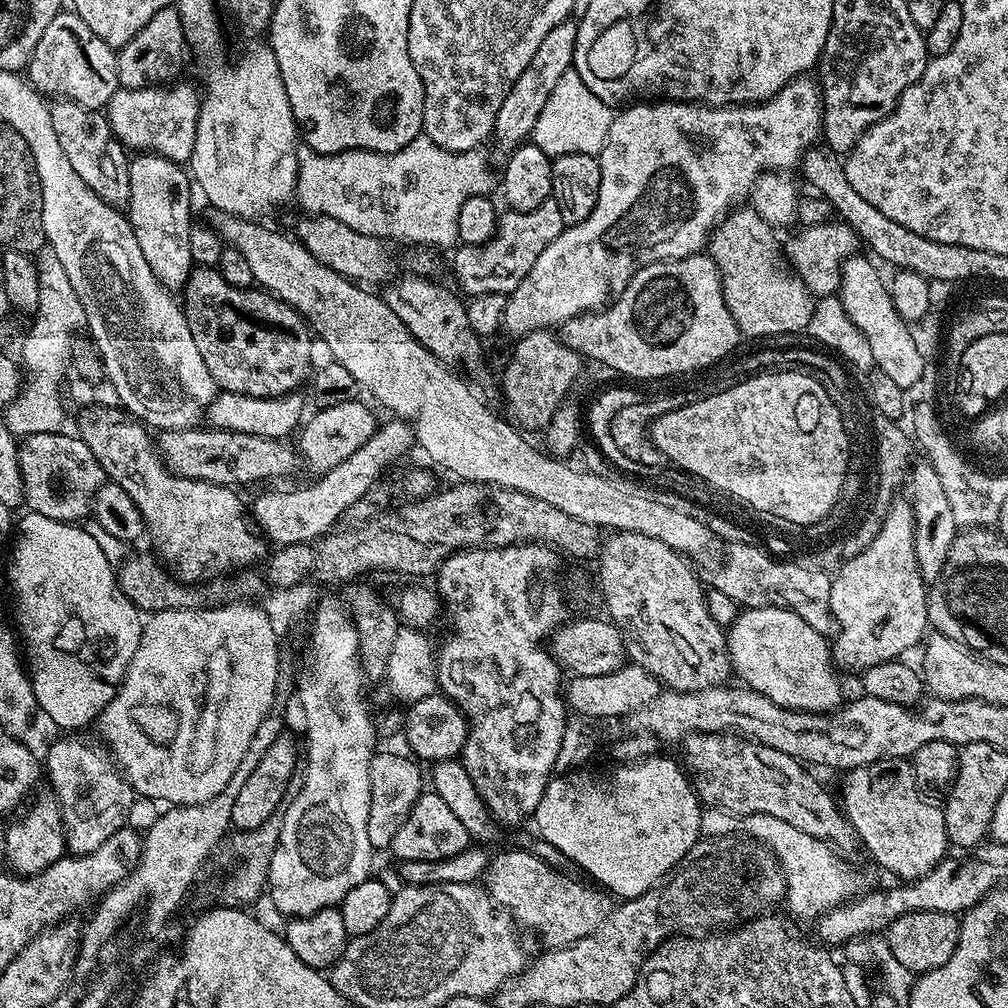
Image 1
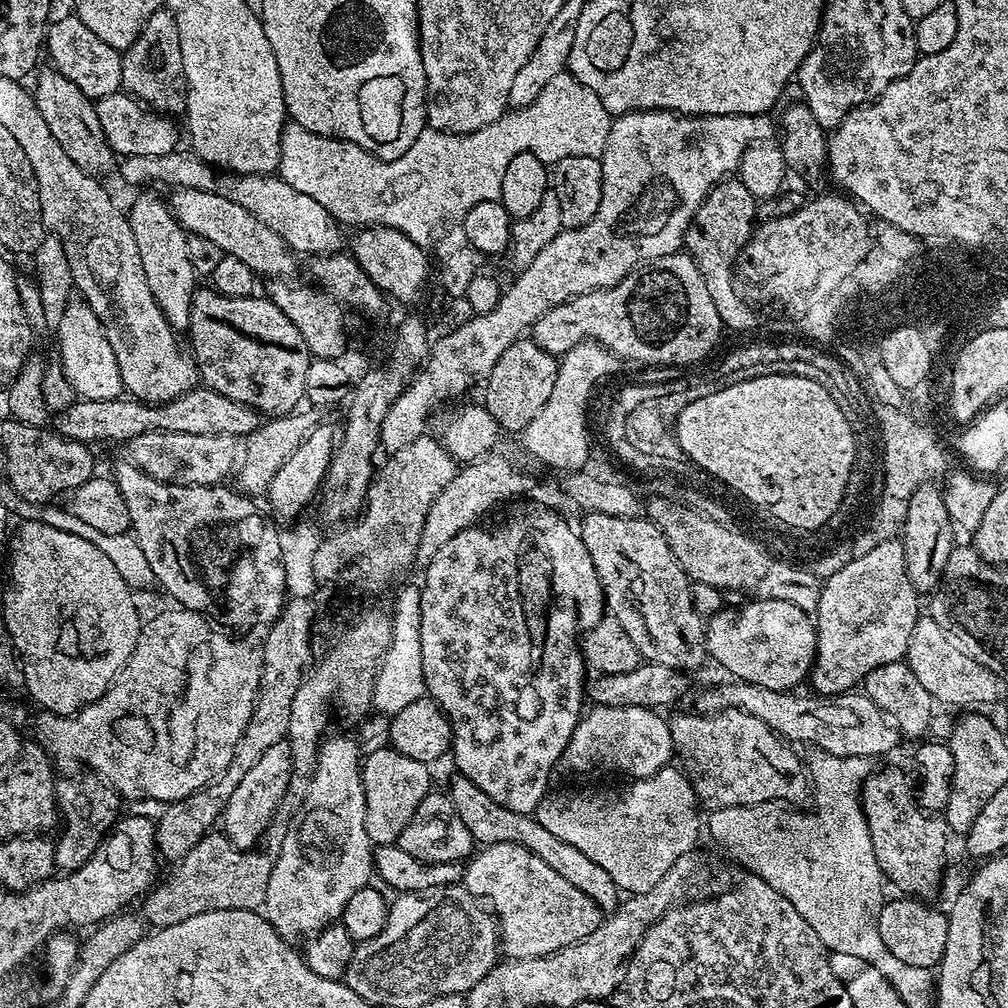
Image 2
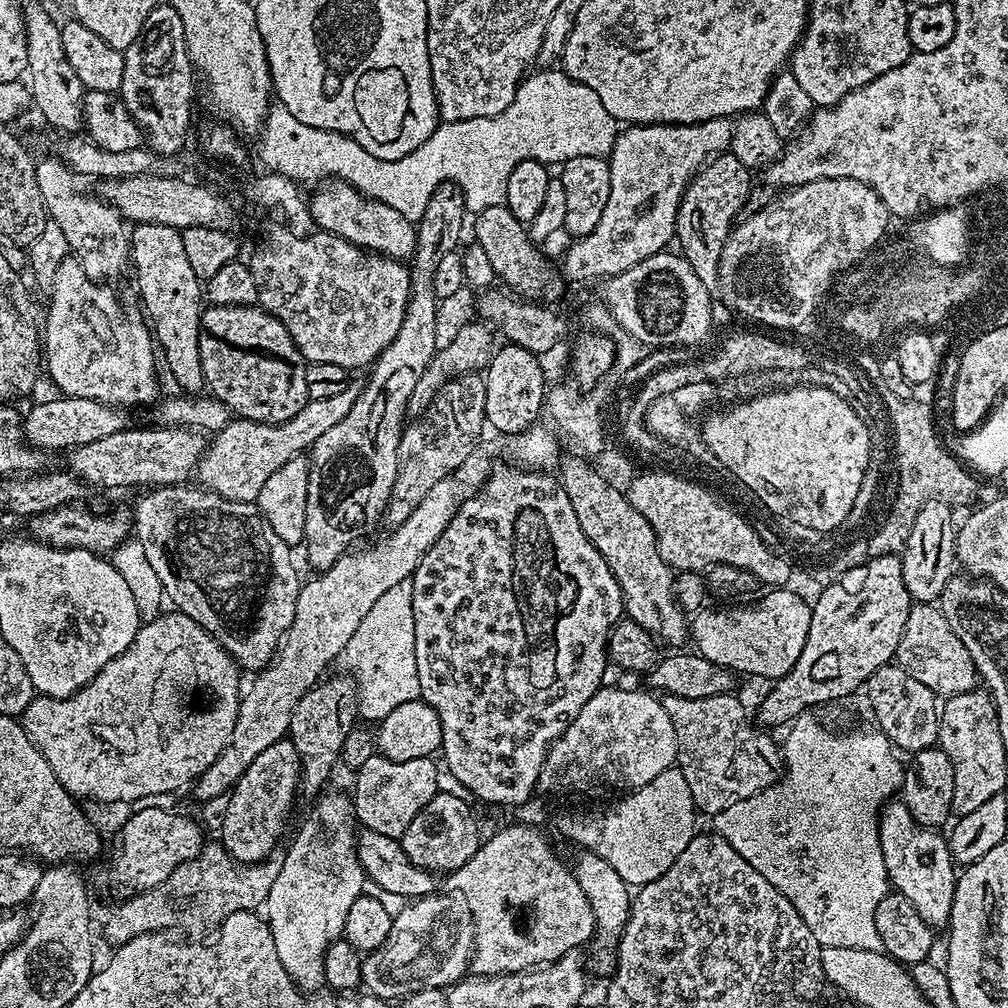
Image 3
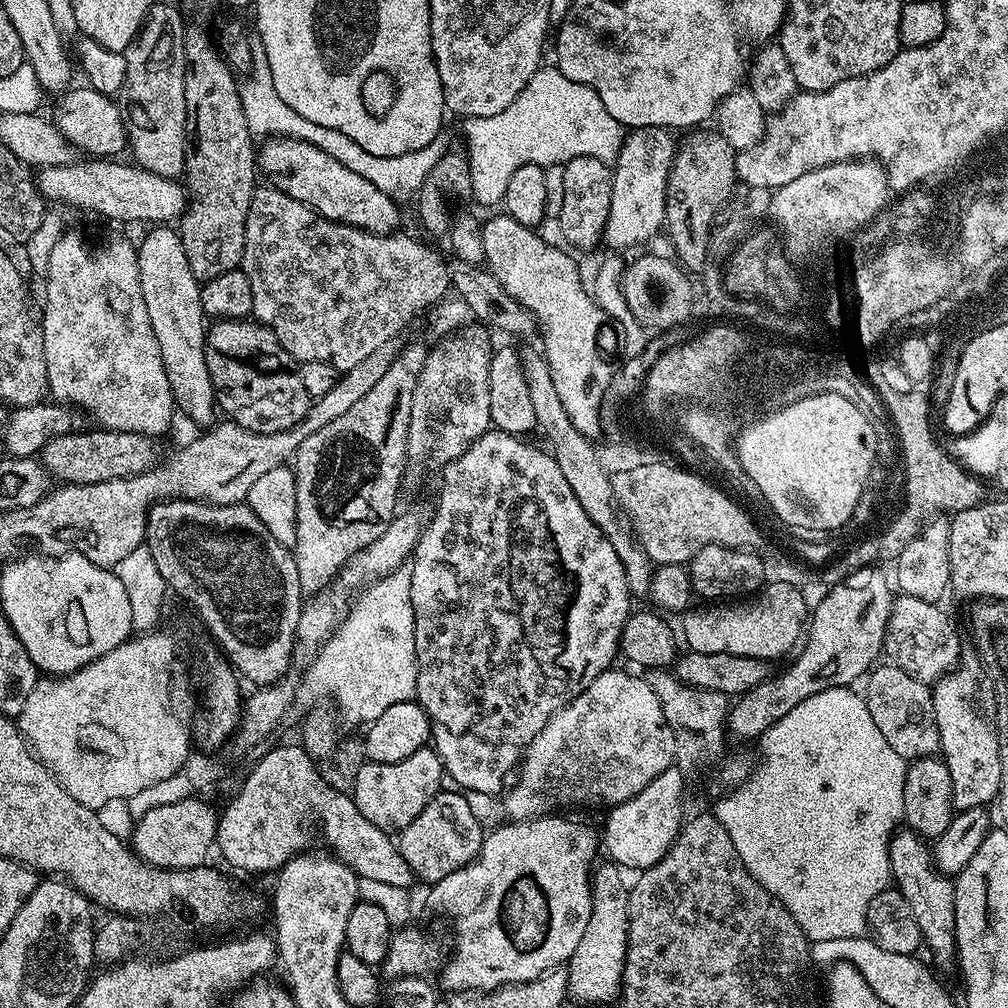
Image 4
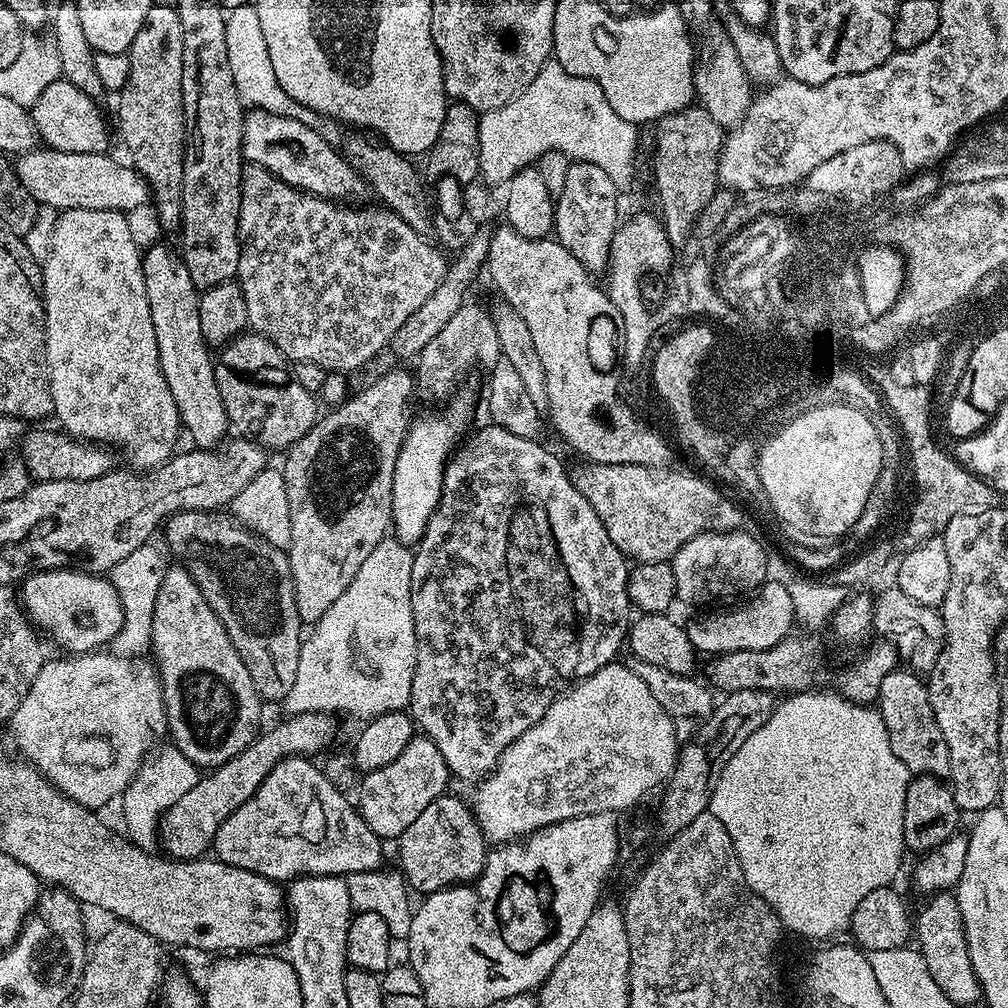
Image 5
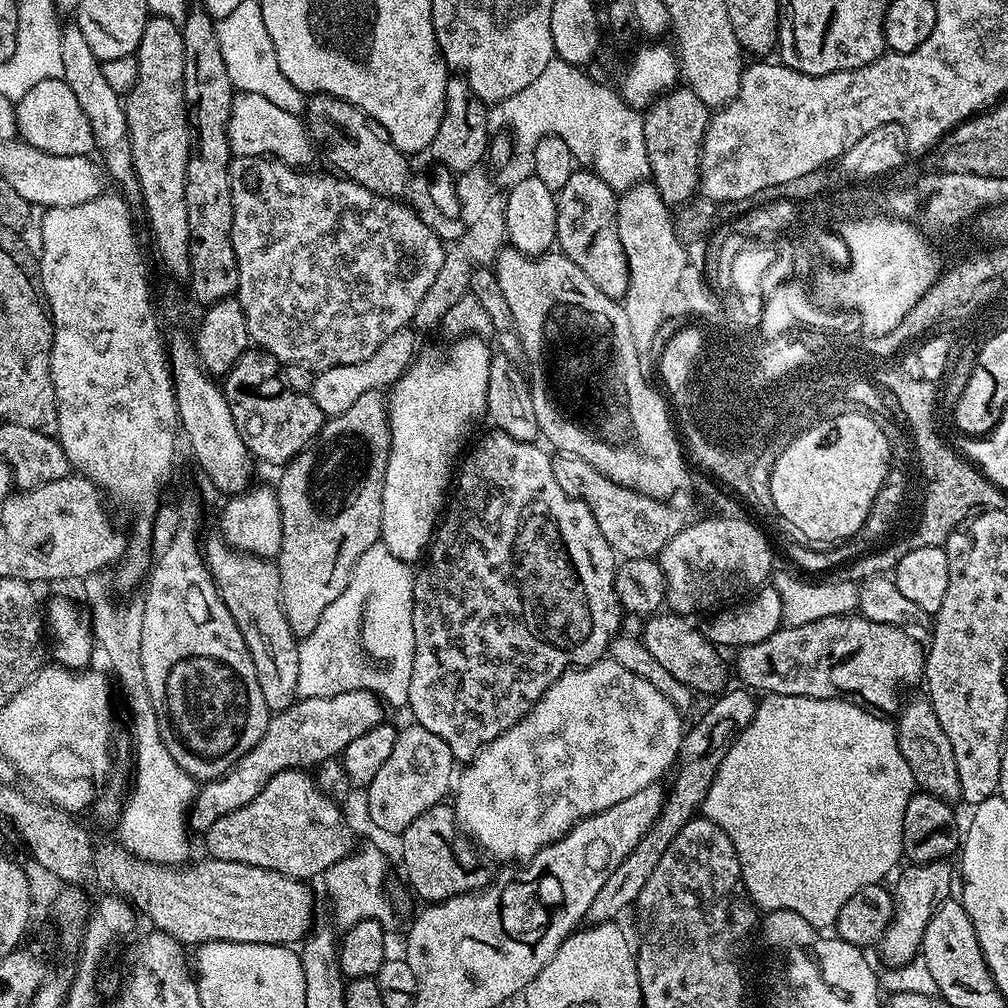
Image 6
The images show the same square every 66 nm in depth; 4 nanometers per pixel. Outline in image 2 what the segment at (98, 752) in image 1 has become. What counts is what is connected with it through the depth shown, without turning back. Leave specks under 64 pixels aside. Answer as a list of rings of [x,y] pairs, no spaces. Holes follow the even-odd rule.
[[[84,770],[81,776],[60,776],[56,781],[56,803],[62,817],[64,830],[56,845],[57,869],[69,873],[89,860],[101,840],[108,835],[121,815],[122,797],[99,776]]]

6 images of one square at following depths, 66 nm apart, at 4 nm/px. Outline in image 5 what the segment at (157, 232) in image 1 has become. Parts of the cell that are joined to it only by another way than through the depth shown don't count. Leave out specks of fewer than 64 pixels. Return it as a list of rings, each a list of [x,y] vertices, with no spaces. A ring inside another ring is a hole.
[[[156,244],[149,252],[147,249],[143,257],[146,298],[150,298],[150,318],[154,318],[154,334],[158,338],[158,362],[166,378],[166,386],[170,386],[170,395],[178,406],[183,431],[192,435],[192,440],[196,443],[193,445],[200,450],[215,449],[229,435],[227,432],[230,432],[230,425],[226,406],[222,406],[222,394],[218,394],[214,356],[208,353],[211,352],[210,345],[202,338],[202,322],[198,322],[200,292],[194,282],[190,282],[190,270],[186,270],[184,259],[175,247],[167,248],[164,244]]]

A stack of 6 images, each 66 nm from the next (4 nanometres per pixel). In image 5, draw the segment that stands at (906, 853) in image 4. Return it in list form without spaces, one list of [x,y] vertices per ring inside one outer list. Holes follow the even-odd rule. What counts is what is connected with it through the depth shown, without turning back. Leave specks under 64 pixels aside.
[[[951,891],[937,892],[929,895],[924,904],[924,909],[914,916],[914,932],[920,943],[918,949],[922,957],[926,958],[927,969],[935,982],[948,995],[950,1002],[959,1006],[965,1004],[980,1004],[982,993],[980,983],[974,974],[974,966],[968,953],[968,943],[964,937],[964,923],[958,910],[958,902]]]

